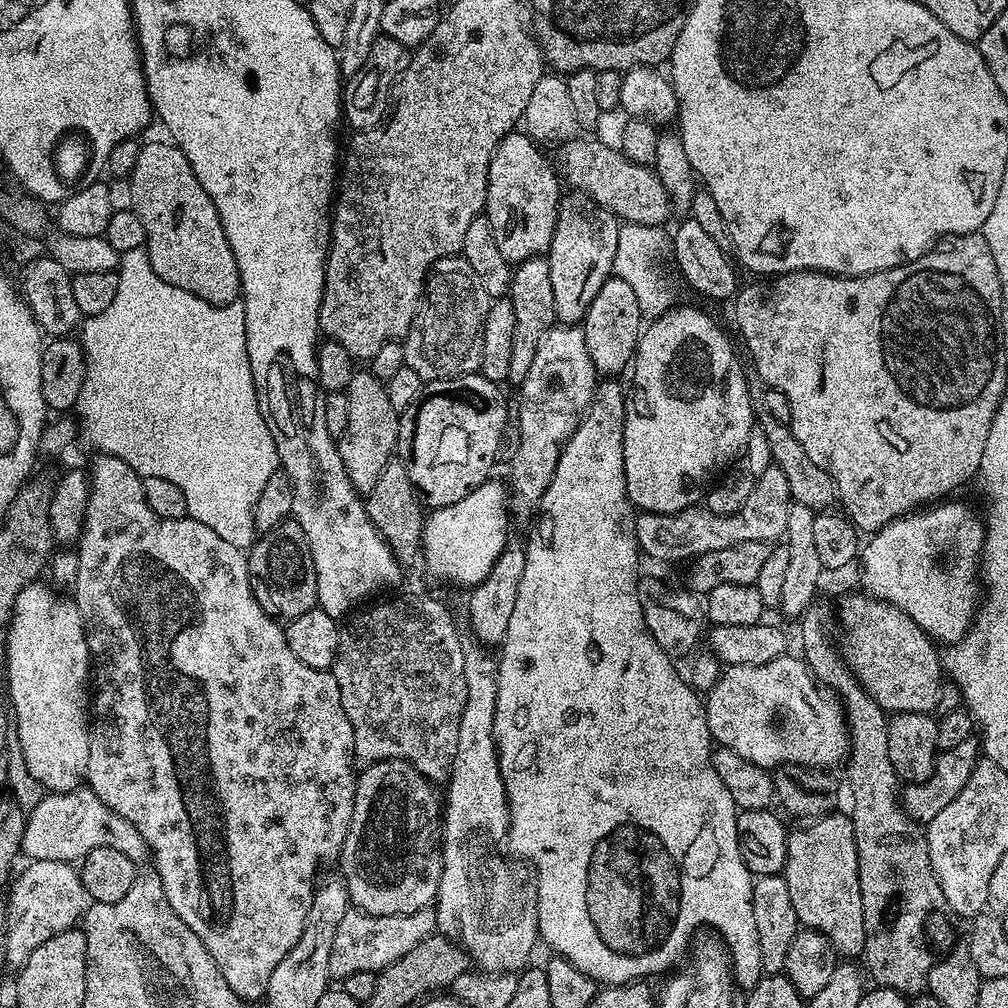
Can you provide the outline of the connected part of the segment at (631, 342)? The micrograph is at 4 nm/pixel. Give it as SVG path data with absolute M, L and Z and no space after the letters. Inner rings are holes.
M613 275L598 290L594 302L590 302L590 310L582 321L586 350L590 350L590 362L594 362L597 373L604 378L612 378L629 367L636 355L636 344L640 341L642 331L642 315L640 300L630 288L629 283Z

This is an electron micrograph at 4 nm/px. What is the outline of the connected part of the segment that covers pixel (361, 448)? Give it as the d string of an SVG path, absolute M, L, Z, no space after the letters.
M371 370L353 371L346 389L350 402L350 415L346 422L346 430L338 438L338 447L342 466L346 466L346 474L357 492L367 494L378 486L378 478L382 478L382 470L386 470L388 461L396 452L396 439L400 425L400 413L390 406L390 394L385 381L374 378Z

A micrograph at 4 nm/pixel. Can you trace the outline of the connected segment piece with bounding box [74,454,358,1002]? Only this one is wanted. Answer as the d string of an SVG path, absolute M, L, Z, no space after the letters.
M96 454L93 457L92 468L87 469L88 505L84 515L84 529L80 531L78 541L78 578L74 585L74 591L76 591L74 603L84 620L84 633L88 635L90 676L93 681L97 680L96 692L94 688L94 695L90 700L90 708L94 715L90 720L88 734L90 762L88 763L86 784L94 794L98 794L98 798L102 798L102 802L106 802L106 806L110 806L110 810L114 810L114 814L122 814L122 818L126 818L126 822L130 822L134 826L134 830L138 830L142 834L150 853L151 863L156 863L155 875L159 876L162 886L166 890L166 898L170 902L170 906L174 906L178 918L182 918L182 922L186 922L186 926L190 926L190 930L194 930L194 934L198 934L198 938L206 946L210 958L214 958L222 978L226 978L230 990L234 990L234 994L241 1002L263 1001L268 995L270 974L274 974L274 966L278 966L278 962L282 962L282 958L286 958L289 950L296 945L298 938L302 938L302 930L306 926L306 914L310 914L310 902L314 885L317 883L316 871L319 870L320 864L326 863L327 860L335 861L346 842L346 834L350 830L350 818L354 814L354 794L358 775L357 769L352 769L352 760L354 761L356 756L354 730L350 726L350 718L346 718L346 710L342 710L342 694L338 690L338 682L333 678L331 671L314 670L310 666L306 666L306 662L294 658L294 653L290 651L290 646L284 637L284 628L273 617L265 614L262 606L258 606L248 577L248 557L242 549L238 546L230 546L230 542L225 542L219 534L214 534L214 530L210 530L210 526L202 526L202 522L197 520L158 518L158 514L154 514L154 510L150 510L150 505L146 503L144 481L134 469L126 466L126 462L122 462L122 458L117 456Z

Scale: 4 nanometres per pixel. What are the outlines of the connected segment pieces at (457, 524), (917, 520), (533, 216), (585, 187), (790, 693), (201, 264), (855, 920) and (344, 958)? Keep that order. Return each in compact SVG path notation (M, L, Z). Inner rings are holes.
M496 478L466 494L462 502L431 509L424 521L422 564L424 560L429 574L436 580L465 586L482 582L510 539L508 516L510 520L510 496Z
M948 498L943 502L933 503L931 506L925 506L917 511L908 513L907 516L900 516L892 520L885 528L871 533L863 545L862 551L858 556L858 565L860 564L860 576L864 579L863 591L871 596L873 600L885 600L887 604L892 604L896 608L901 608L911 620L918 622L918 626L925 634L932 637L933 641L939 642L944 646L951 646L960 643L960 640L968 633L973 620L976 619L978 611L978 601L982 596L982 588L978 583L978 569L980 566L980 554L984 550L984 522L981 513L976 513L974 509L967 508L964 504Z
M513 130L506 134L506 138L498 142L490 162L484 212L490 222L494 242L498 242L498 250L502 250L502 258L506 258L513 266L535 256L544 256L554 238L554 226L558 218L558 206L562 195L562 187L560 188L562 180L557 169L553 165L553 169L548 165L547 158L540 153L540 148L541 145L533 140L527 131Z
M569 138L559 145L559 171L577 192L585 192L598 206L616 215L625 223L640 223L642 226L667 225L668 216L673 215L672 204L668 200L662 182L647 164L639 164L626 158L619 147L603 144L600 140L580 140Z
M788 655L775 656L762 666L734 664L725 667L717 678L717 684L706 694L708 729L719 747L734 750L734 754L742 754L742 758L769 770L775 770L781 764L832 770L839 760L841 763L847 757L850 747L844 709L821 687L812 669L799 655Z
M171 142L145 143L138 154L138 162L134 162L130 183L132 183L130 204L138 218L142 218L142 226L146 226L148 235L146 251L150 258L150 266L154 266L154 274L158 274L162 282L170 282L170 286L190 290L190 294L211 304L229 304L238 299L240 275L238 262L234 262L234 250L230 250L230 242L226 242L226 234L222 230L218 210L214 202L210 202L210 194L202 190L202 182L198 182L184 151Z
M833 811L820 820L793 827L788 833L788 857L784 863L783 877L790 886L790 902L794 902L794 914L798 914L805 929L820 932L832 947L844 958L856 958L864 951L864 923L862 922L862 894L858 878L858 850L854 842L854 826L851 815Z
M429 906L414 910L414 914L393 916L371 916L368 912L350 910L338 922L338 934L334 934L334 946L330 950L330 977L342 982L350 974L359 972L380 972L390 962L398 962L402 954L410 954L418 942L437 931L436 909Z

